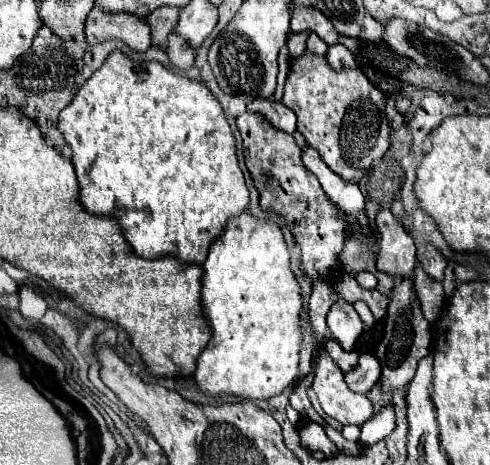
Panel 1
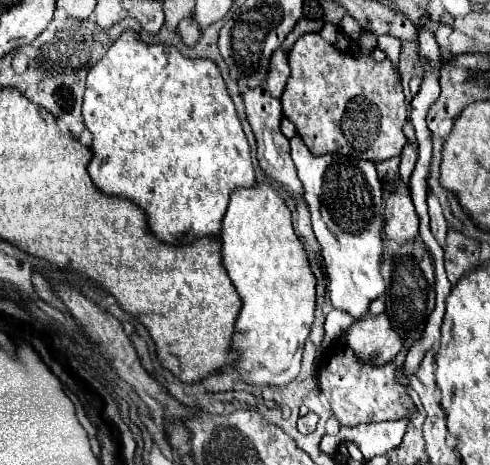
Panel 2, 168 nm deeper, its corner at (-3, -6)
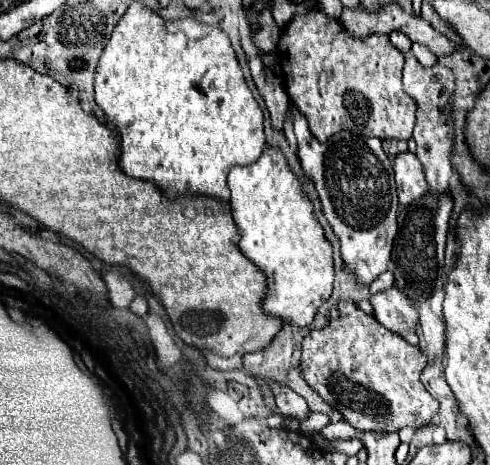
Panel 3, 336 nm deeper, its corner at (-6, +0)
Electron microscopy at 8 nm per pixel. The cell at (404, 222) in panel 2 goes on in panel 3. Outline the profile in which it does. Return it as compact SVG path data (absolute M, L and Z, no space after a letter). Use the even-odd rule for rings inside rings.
M405 151L395 157L395 181L397 181L397 193L399 201L403 205L409 205L411 201L417 201L427 193L427 181L425 181L425 171L421 161L417 159L415 153Z

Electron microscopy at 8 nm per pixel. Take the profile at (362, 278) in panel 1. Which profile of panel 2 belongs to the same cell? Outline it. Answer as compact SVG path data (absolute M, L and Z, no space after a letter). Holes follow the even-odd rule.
M296 135L290 139L290 155L304 185L304 199L312 213L314 235L322 247L328 273L328 293L334 309L348 313L354 321L368 315L370 301L384 293L380 275L382 261L382 185L376 165L346 155L316 157Z

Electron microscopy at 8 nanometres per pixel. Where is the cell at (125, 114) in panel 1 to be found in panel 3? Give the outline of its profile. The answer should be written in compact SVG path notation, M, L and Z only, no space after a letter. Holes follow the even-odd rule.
M135 1L129 5L129 9L123 13L123 17L119 19L119 23L115 25L111 37L105 43L103 55L99 59L99 69L95 75L95 101L99 103L99 107L105 111L107 119L115 125L115 131L121 137L121 159L119 159L119 167L135 179L145 179L145 181L153 181L167 197L177 197L177 195L211 195L217 199L227 201L229 199L229 187L227 187L227 173L233 165L251 165L253 161L257 161L265 149L265 133L263 133L263 111L259 109L259 103L255 101L253 93L249 91L243 71L237 63L237 55L229 43L229 37L225 31L213 27L213 25L205 25L201 21L197 21L195 17L181 17L181 19L163 19L161 15L157 15L155 11L147 9L143 3Z

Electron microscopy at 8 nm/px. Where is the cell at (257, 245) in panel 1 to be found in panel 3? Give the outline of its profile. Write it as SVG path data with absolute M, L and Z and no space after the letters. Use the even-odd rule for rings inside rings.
M265 147L255 163L245 167L235 165L229 171L229 187L233 219L241 231L239 247L259 269L263 269L263 273L267 273L269 289L265 293L263 307L267 309L267 313L283 317L285 323L293 323L299 327L313 323L317 309L331 297L333 291L333 245L325 237L325 231L315 217L313 201L305 195L299 177L291 171L279 147Z

